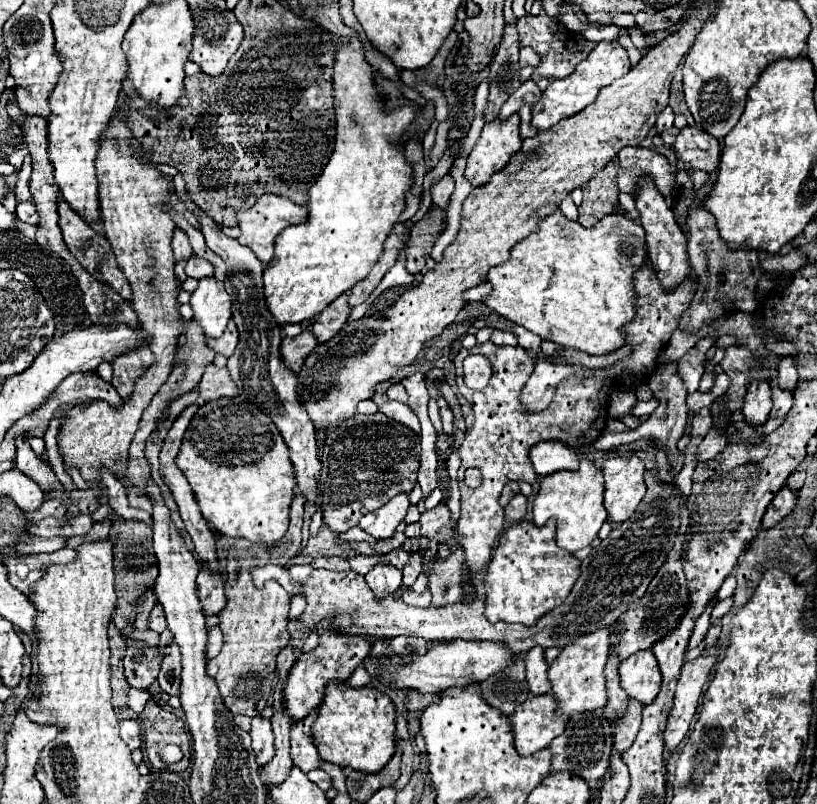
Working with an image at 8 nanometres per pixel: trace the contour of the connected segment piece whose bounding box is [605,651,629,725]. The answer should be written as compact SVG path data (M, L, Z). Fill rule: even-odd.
M611 651L609 653L609 661L607 661L607 667L605 667L605 675L607 675L607 693L609 693L609 703L605 707L605 715L607 719L611 721L611 725L615 725L615 719L617 715L621 715L627 707L627 693L621 689L619 685L619 673L617 673L617 655Z

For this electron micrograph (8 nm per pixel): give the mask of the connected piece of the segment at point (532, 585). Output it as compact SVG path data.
M549 519L543 527L537 527L533 521L509 525L487 567L485 617L491 623L505 621L535 625L539 617L557 607L567 593L571 593L579 573L581 561L575 559L573 553L565 553L565 549L555 543L555 519Z

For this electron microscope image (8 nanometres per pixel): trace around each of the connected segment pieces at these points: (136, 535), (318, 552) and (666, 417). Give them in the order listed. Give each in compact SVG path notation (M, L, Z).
M113 515L113 525L109 539L113 541L113 553L115 553L115 591L117 591L117 609L113 615L113 623L119 631L127 629L135 621L137 601L141 593L153 585L157 575L157 557L151 545L151 527L137 519L123 519L119 515Z
M325 525L321 527L317 537L311 537L301 551L303 557L355 557L355 555L383 555L401 547L401 539L407 539L403 533L395 533L391 539L383 543L337 543L337 535L331 533Z
M669 361L665 365L659 365L651 377L649 377L649 389L653 393L653 397L659 401L659 407L649 415L649 419L635 431L623 431L623 433L609 433L605 431L603 437L599 437L593 447L595 449L601 449L601 451L607 451L609 445L623 445L623 443L631 443L631 441L637 441L641 437L655 437L659 439L667 449L665 453L669 455L669 461L673 465L673 475L677 475L681 471L681 465L683 465L683 453L679 453L677 449L677 441L681 439L683 435L683 429L685 429L685 421L687 421L687 405L685 405L685 397L687 397L687 387L685 383L679 379L679 373L677 373L677 361Z

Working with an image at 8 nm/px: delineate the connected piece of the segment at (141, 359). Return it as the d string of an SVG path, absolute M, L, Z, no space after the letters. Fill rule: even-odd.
M139 347L117 357L113 363L113 387L127 401L131 397L131 389L135 387L135 377L139 377L139 369L147 369L151 365L151 349Z

